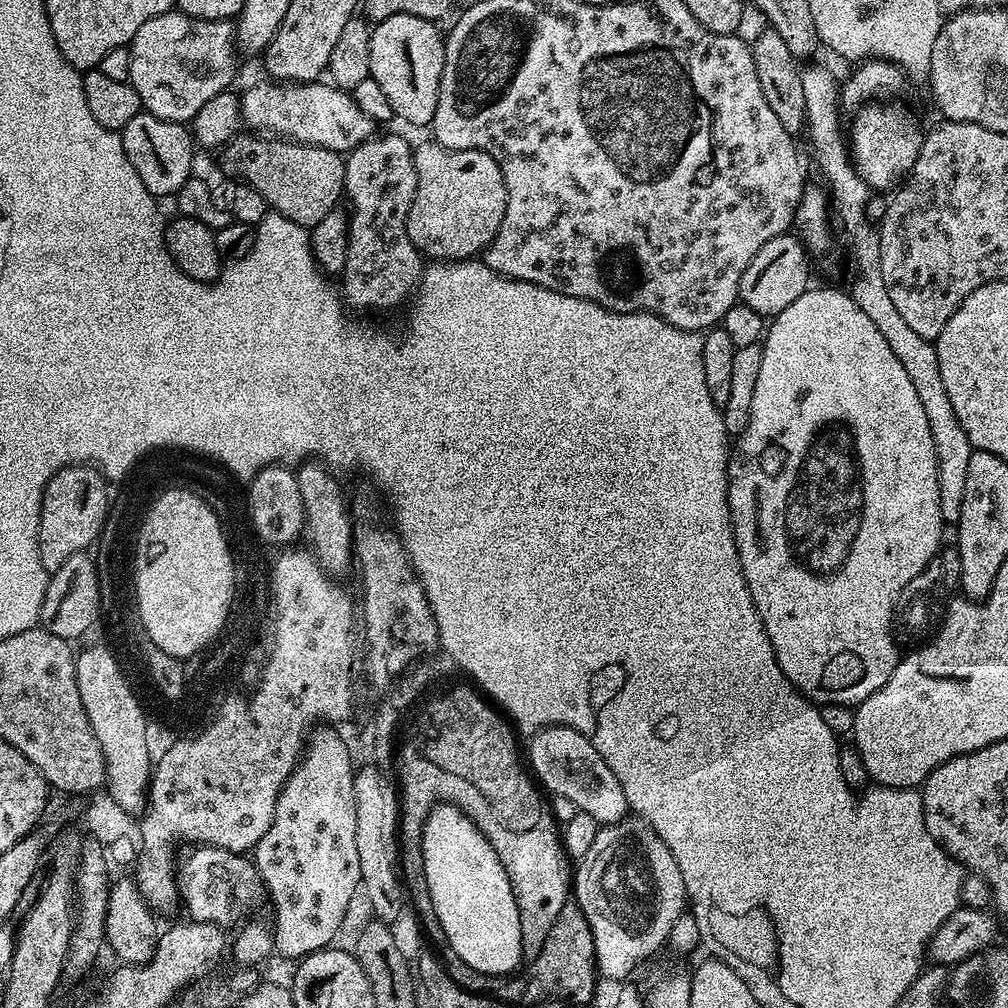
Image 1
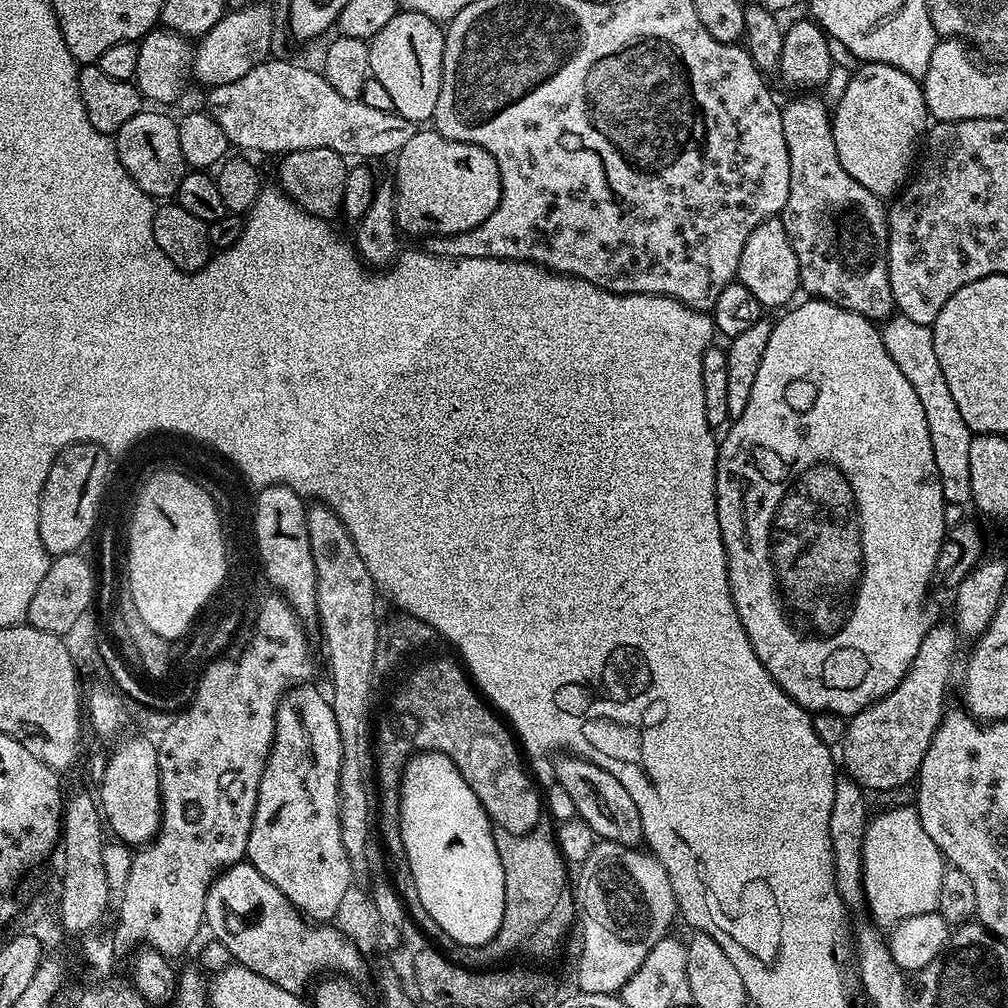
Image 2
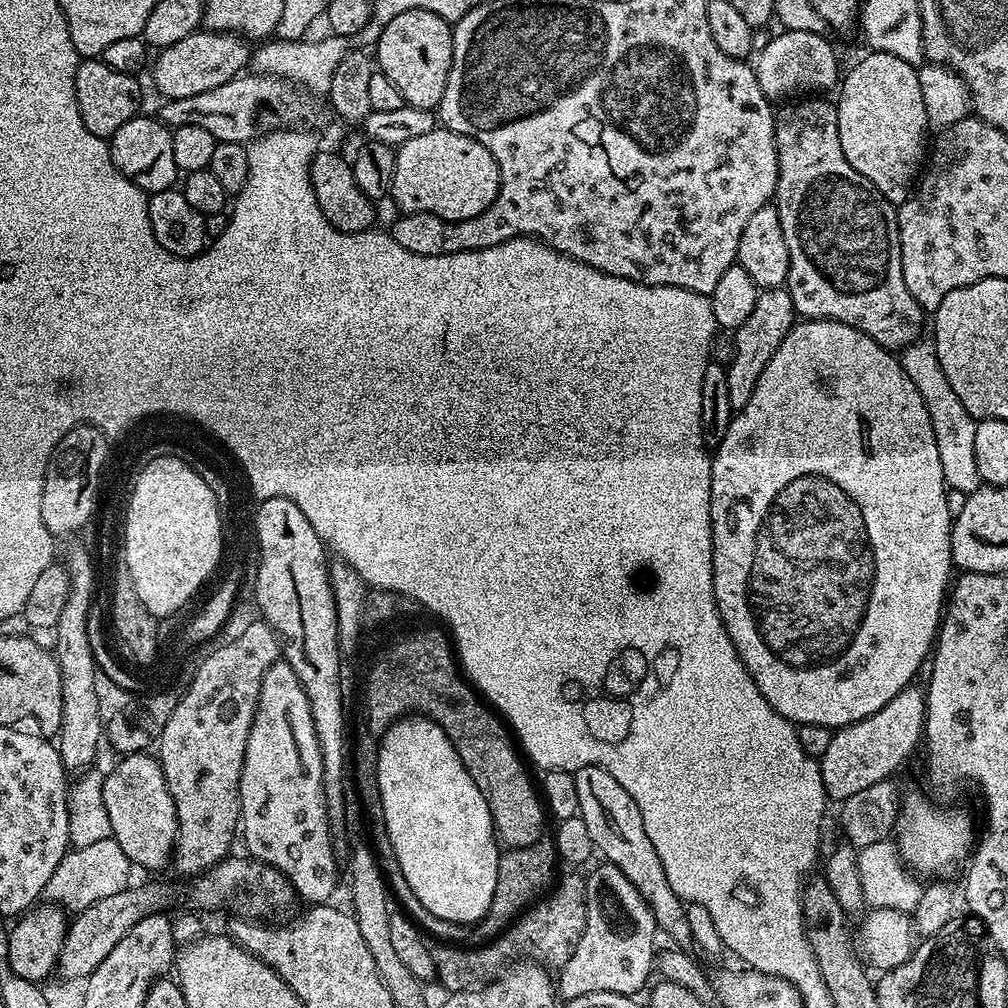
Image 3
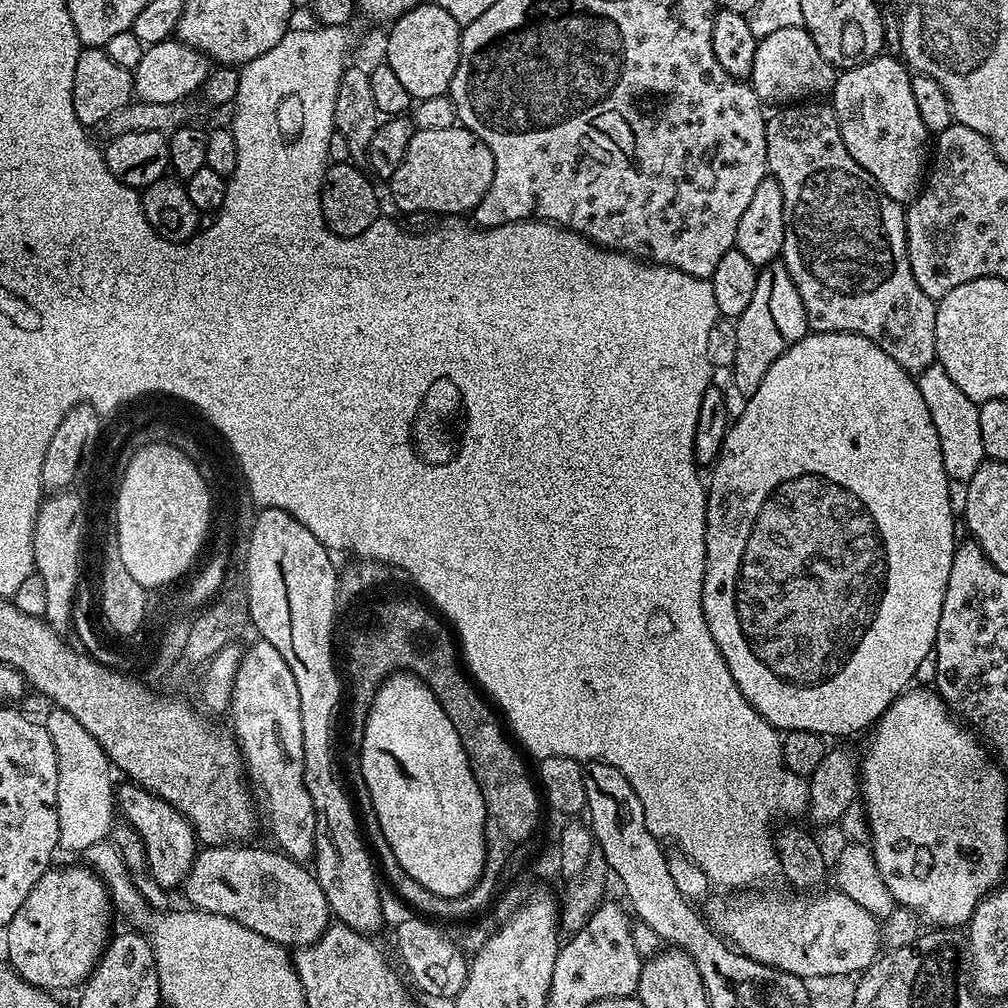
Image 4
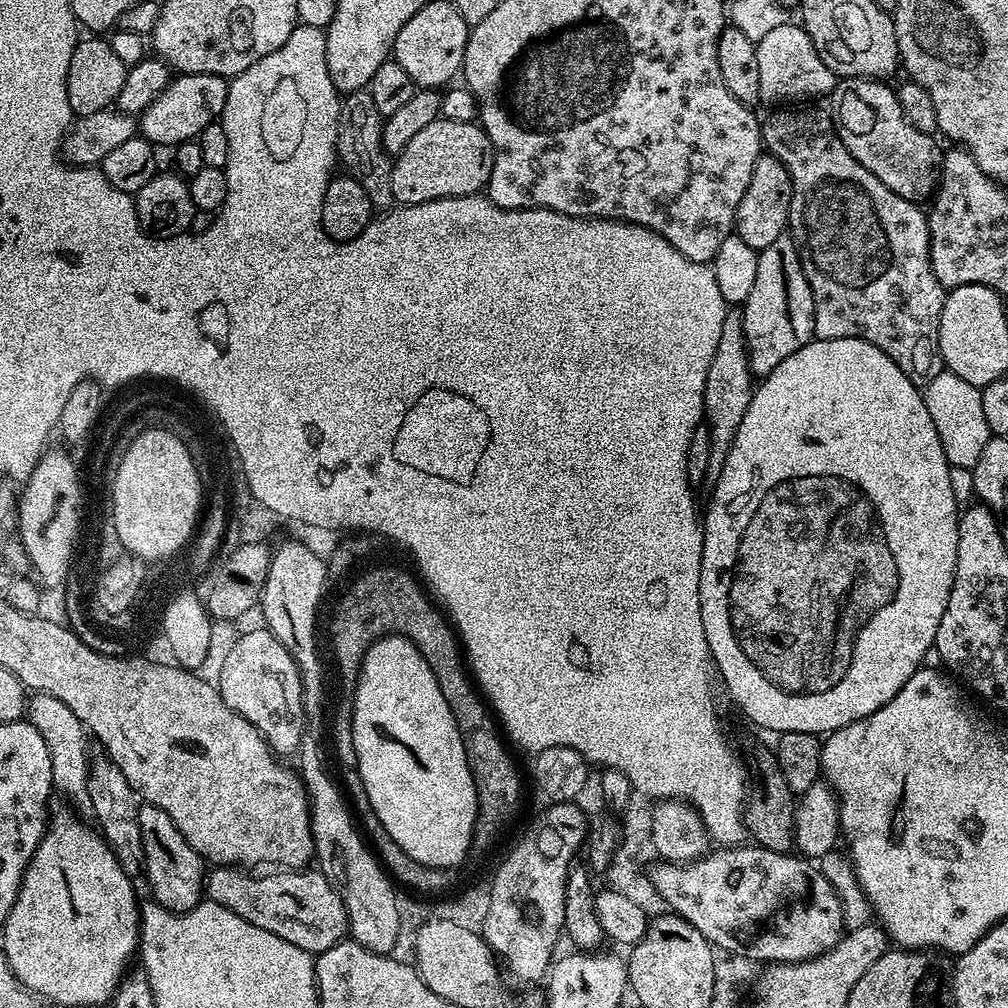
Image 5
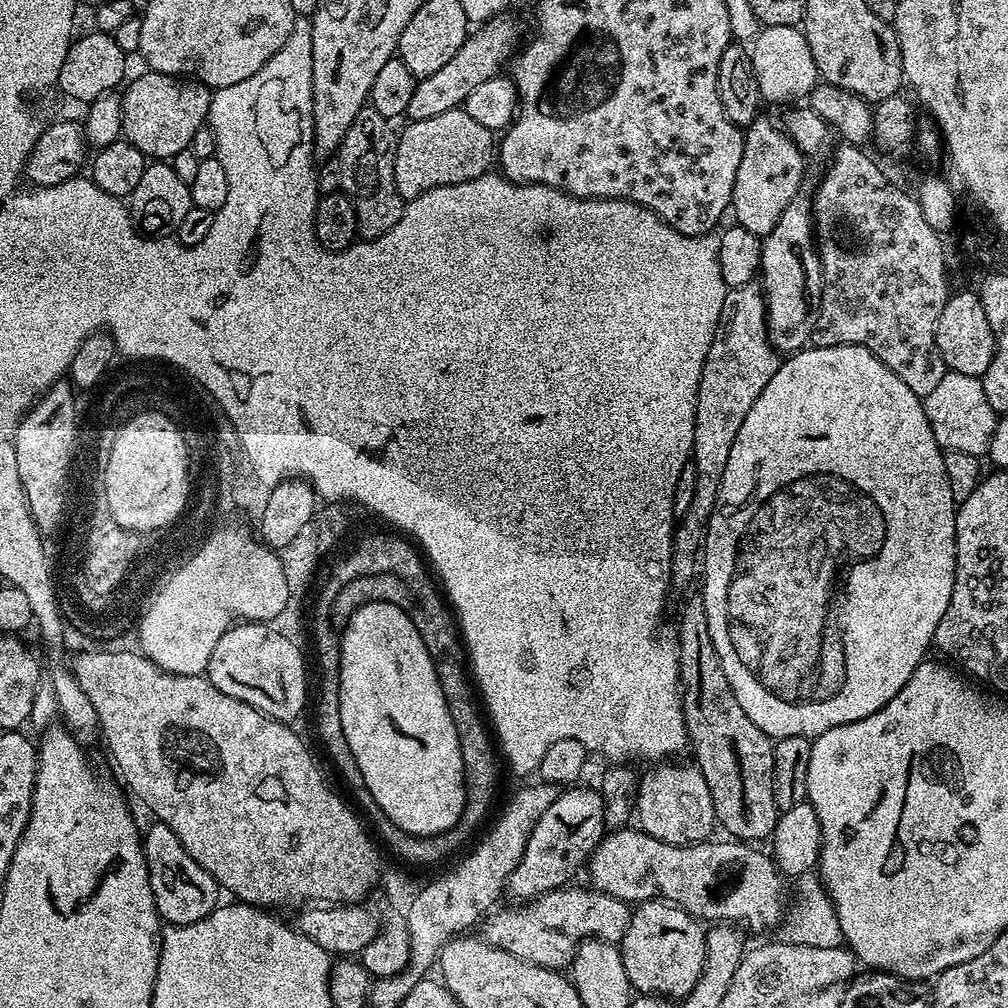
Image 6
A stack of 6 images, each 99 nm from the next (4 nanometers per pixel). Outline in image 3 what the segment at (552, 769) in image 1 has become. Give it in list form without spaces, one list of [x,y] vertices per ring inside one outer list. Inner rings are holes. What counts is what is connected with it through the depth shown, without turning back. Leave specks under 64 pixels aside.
[[[590,762],[584,768],[577,768],[575,773],[578,786],[578,802],[580,811],[578,815],[586,822],[590,829],[590,838],[594,842],[596,852],[607,863],[618,866],[622,874],[642,894],[644,901],[650,906],[650,910],[656,919],[657,929],[672,932],[677,945],[684,946],[692,939],[688,929],[685,901],[670,890],[670,882],[666,882],[666,870],[662,866],[662,858],[658,858],[658,850],[650,842],[646,834],[646,826],[642,826],[642,814],[638,814],[638,806],[626,790],[622,790],[618,778],[610,774],[605,768],[600,768],[596,763]]]

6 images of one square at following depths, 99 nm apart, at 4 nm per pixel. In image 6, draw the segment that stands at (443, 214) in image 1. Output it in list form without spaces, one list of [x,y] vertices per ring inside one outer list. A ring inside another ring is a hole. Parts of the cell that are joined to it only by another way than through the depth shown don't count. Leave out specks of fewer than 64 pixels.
[[[463,107],[446,110],[446,114],[437,114],[434,118],[413,120],[405,125],[404,129],[399,129],[396,141],[394,182],[398,186],[398,194],[406,202],[438,186],[454,186],[458,182],[470,182],[493,167],[494,134],[486,126],[481,126],[475,118],[470,118],[470,114],[466,114]]]

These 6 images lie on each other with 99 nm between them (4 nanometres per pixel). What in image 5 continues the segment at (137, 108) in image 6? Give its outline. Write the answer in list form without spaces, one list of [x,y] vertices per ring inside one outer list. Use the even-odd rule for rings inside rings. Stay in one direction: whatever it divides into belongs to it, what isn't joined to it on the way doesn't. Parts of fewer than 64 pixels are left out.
[[[193,72],[169,79],[166,90],[162,90],[162,94],[158,94],[158,98],[154,98],[143,112],[139,113],[139,135],[154,146],[161,146],[160,144],[179,146],[195,141],[200,132],[206,130],[206,126],[213,124],[226,111],[228,85],[229,81],[223,76]]]

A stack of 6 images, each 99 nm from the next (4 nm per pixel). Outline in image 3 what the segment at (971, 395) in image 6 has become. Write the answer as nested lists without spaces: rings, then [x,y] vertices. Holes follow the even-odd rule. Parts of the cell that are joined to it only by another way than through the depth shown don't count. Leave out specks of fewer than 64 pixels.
[[[921,338],[903,349],[898,359],[906,370],[906,378],[914,382],[914,390],[922,394],[926,414],[930,414],[930,426],[934,426],[934,442],[938,442],[938,458],[942,462],[944,483],[954,490],[976,492],[982,487],[978,462],[974,458],[974,430],[978,421],[969,414],[966,406],[962,406],[958,394],[954,394],[950,387],[950,382],[942,371],[942,362],[938,362],[935,343],[931,339]]]

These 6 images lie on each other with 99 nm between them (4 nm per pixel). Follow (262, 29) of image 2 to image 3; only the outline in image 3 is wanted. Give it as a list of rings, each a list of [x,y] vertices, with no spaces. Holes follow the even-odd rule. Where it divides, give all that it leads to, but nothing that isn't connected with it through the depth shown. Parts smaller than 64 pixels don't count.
[[[201,30],[186,34],[186,38],[174,42],[174,46],[159,49],[155,56],[156,65],[150,68],[152,80],[164,100],[177,100],[214,90],[214,86],[222,86],[241,75],[250,64],[250,44],[234,32]]]

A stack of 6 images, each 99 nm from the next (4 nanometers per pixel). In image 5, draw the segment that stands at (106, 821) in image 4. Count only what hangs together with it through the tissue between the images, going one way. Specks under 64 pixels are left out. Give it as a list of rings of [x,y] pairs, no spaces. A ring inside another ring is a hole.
[[[35,693],[28,702],[26,716],[46,741],[50,750],[53,787],[68,796],[74,803],[87,807],[90,803],[87,794],[90,754],[86,750],[88,732],[76,714],[61,699],[53,695]]]

